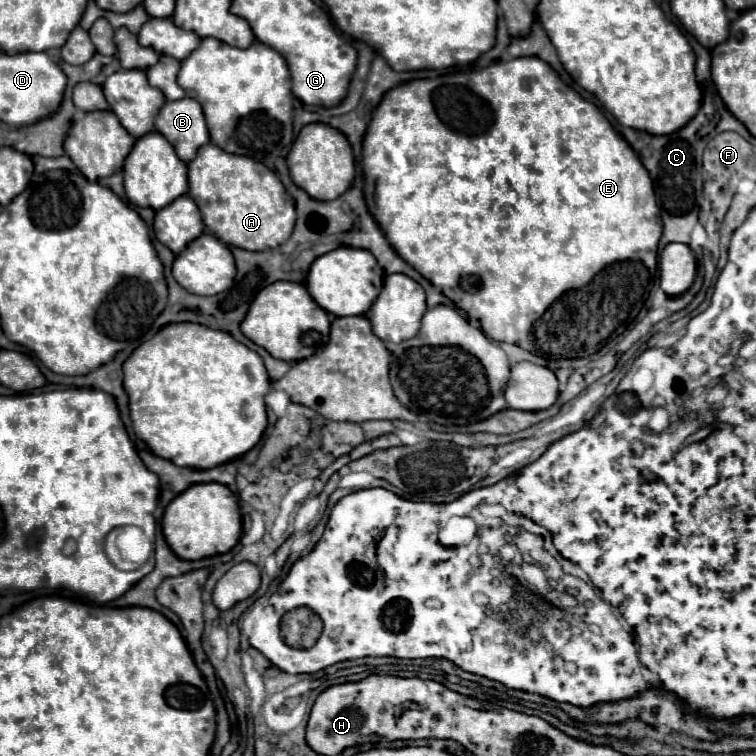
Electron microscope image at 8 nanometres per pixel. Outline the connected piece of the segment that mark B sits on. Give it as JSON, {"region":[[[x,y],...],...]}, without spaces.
{"region":[[[191,97],[167,101],[155,118],[154,128],[167,137],[177,155],[187,163],[193,161],[201,145],[211,141],[201,105]]]}

